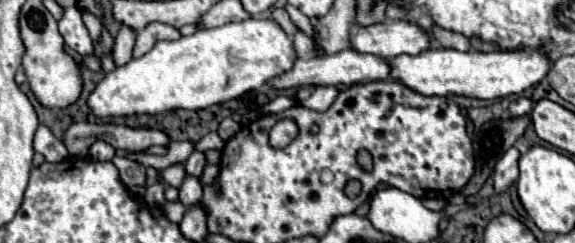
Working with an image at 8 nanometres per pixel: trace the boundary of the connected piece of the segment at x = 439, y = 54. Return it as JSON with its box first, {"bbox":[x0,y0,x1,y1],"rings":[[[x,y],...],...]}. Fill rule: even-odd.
{"bbox":[391,49,551,99],"rings":[[[431,49],[423,55],[399,55],[391,63],[391,79],[397,79],[419,91],[421,95],[467,95],[477,99],[495,99],[521,93],[541,79],[547,77],[551,69],[551,59],[541,49],[513,49],[513,51],[493,51],[493,53],[461,53],[455,49]]]}

